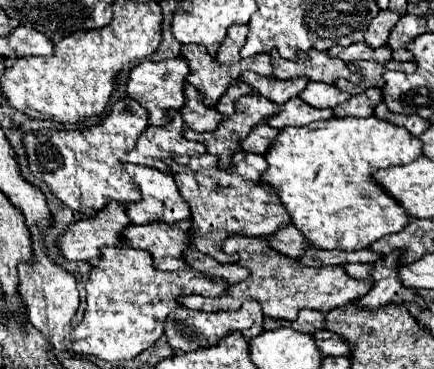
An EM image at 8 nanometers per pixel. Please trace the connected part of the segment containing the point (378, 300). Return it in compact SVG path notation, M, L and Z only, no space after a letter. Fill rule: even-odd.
M393 253L377 263L347 263L343 267L355 279L359 279L361 275L365 277L369 275L375 279L371 291L361 299L363 307L377 309L387 303L409 301L413 293L417 293L415 289L405 289L405 285L401 285L401 277L397 277L397 269L401 265L399 265L399 257Z

